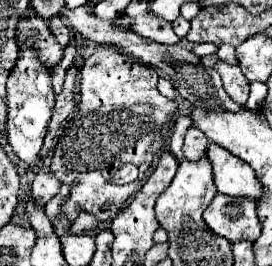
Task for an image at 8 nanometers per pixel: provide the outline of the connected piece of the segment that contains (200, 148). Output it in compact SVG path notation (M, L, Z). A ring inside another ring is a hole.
M189 127L189 131L185 133L185 145L183 145L185 159L187 161L199 161L201 157L205 157L207 143L209 143L209 139L197 127Z

